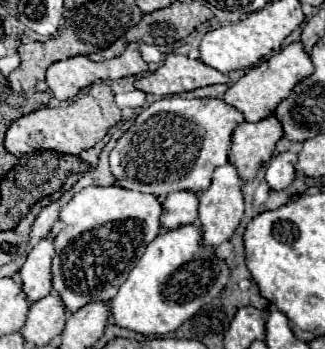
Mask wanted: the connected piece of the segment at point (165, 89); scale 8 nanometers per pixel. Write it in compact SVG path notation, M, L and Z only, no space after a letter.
M172 53L166 57L164 65L160 65L154 73L138 77L134 85L144 93L164 97L194 91L214 83L230 83L230 77L216 71L214 67L204 65L202 61Z

